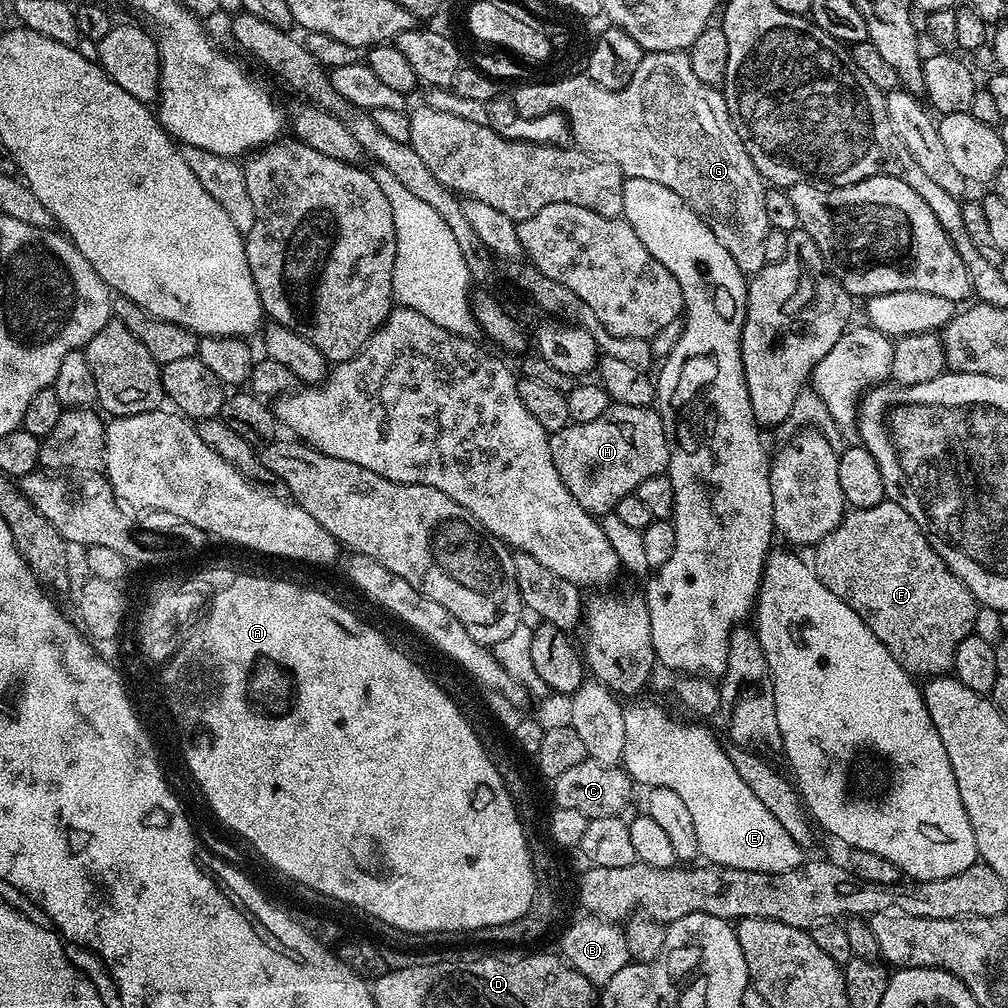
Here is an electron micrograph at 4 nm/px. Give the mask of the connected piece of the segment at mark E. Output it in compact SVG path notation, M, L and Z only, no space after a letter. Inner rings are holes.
M636 704L627 709L626 746L622 767L637 785L648 788L669 788L688 804L690 818L694 818L696 848L705 856L705 861L721 864L738 870L759 872L785 872L794 870L806 859L805 849L796 844L794 838L782 828L778 818L766 810L754 791L739 779L734 765L725 752L725 745L719 744L704 728L686 728L671 720L656 704Z

